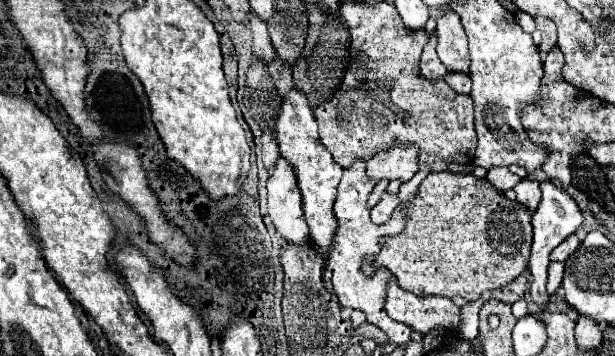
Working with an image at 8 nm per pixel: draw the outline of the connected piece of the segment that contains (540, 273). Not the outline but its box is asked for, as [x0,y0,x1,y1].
[529,180,583,302]

